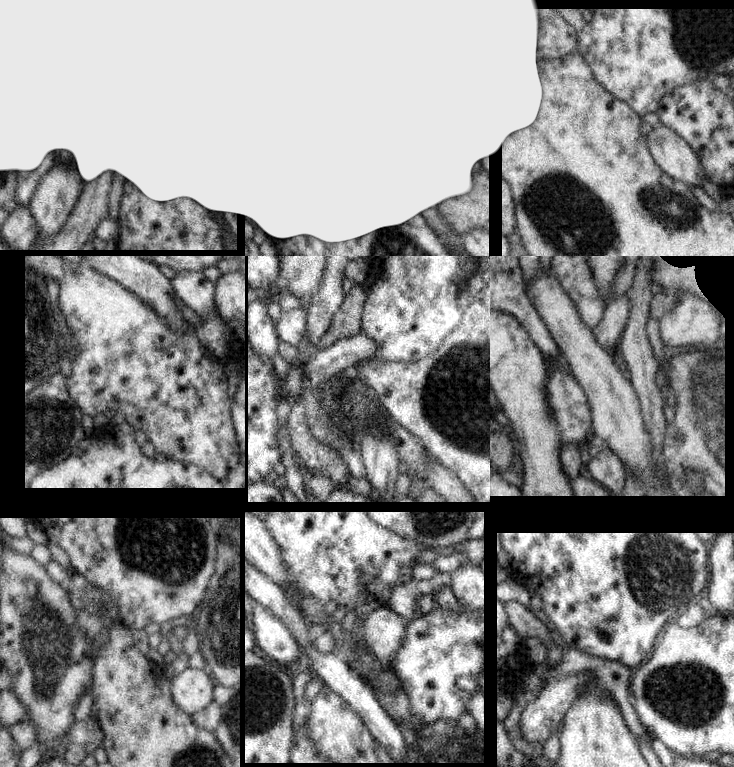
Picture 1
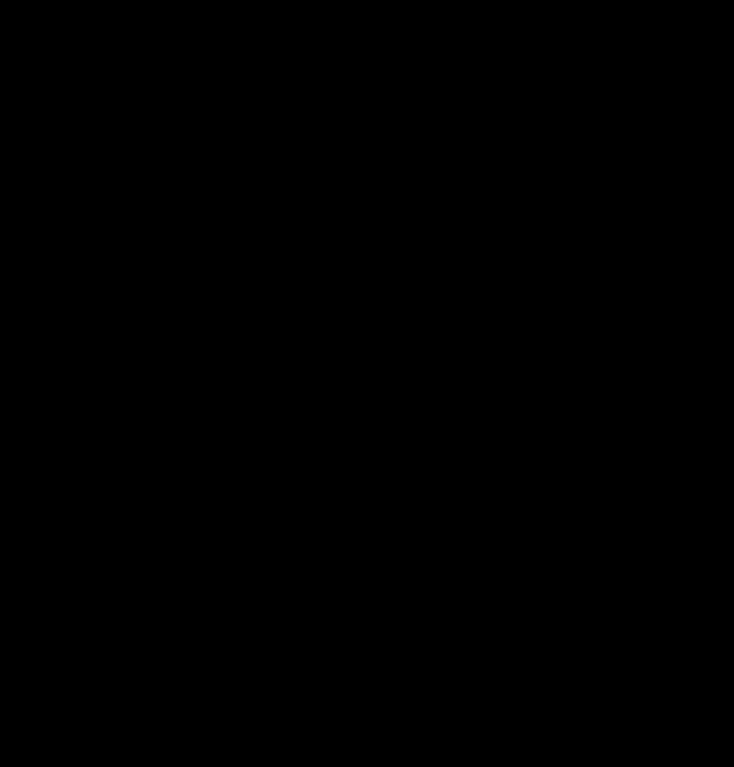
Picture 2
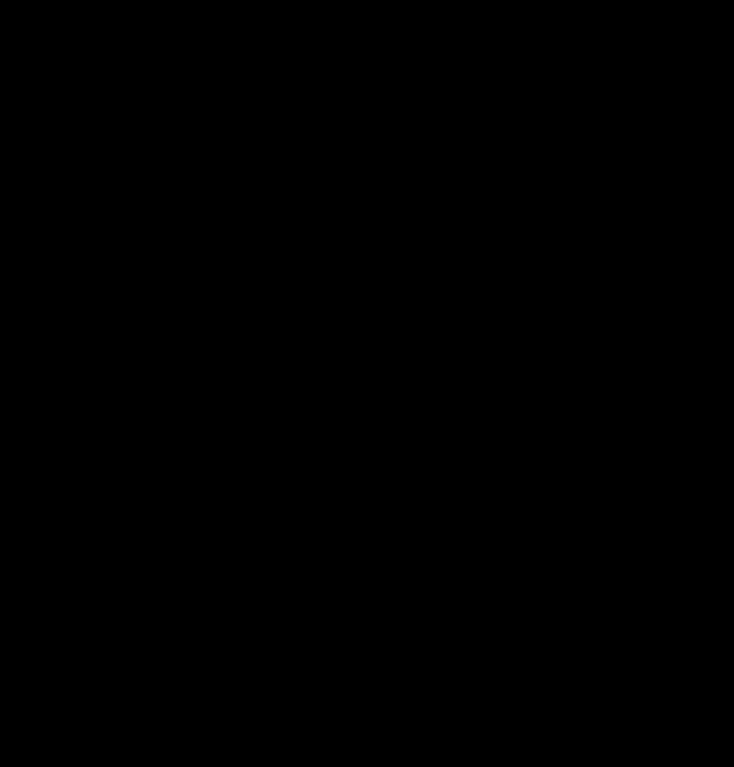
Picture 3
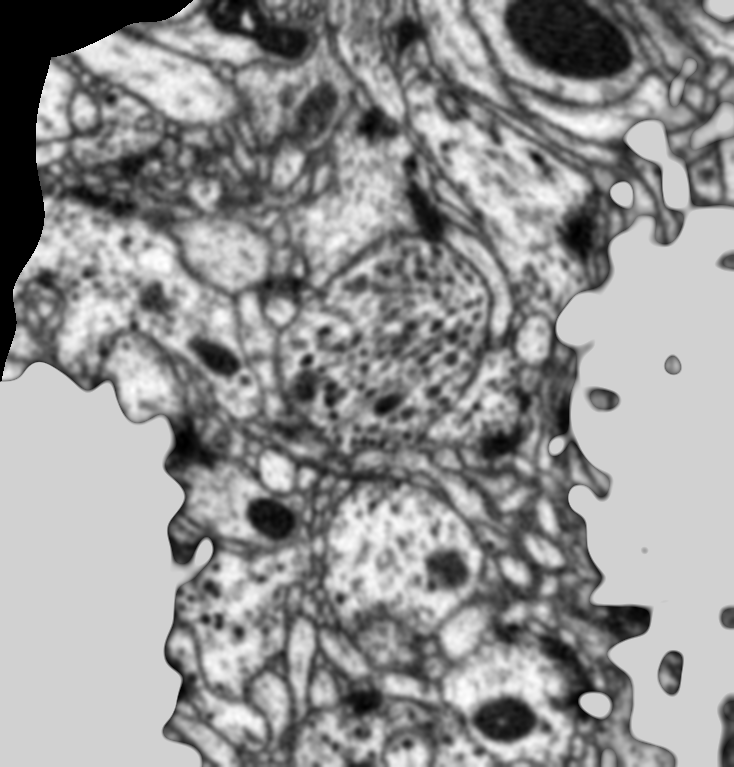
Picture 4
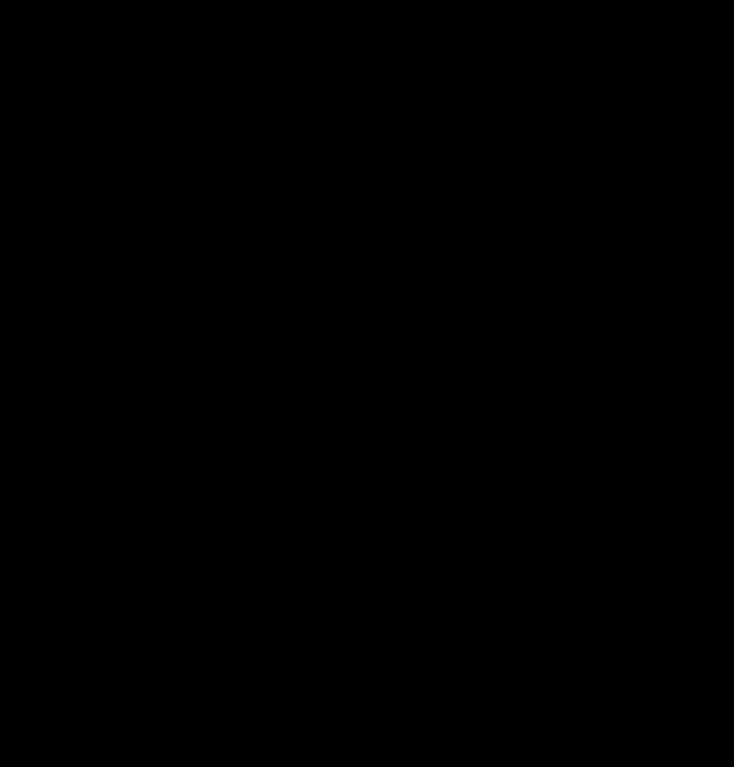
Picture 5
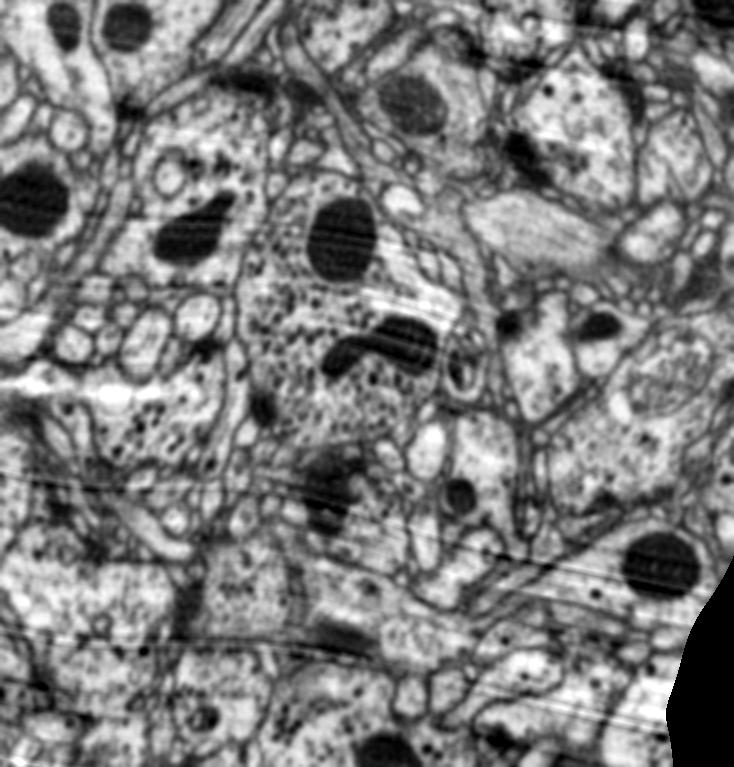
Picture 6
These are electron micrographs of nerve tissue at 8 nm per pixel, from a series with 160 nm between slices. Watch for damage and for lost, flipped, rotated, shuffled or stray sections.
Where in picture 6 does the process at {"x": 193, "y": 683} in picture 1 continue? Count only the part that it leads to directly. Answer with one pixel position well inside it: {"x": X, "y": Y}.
{"x": 427, "y": 456}

